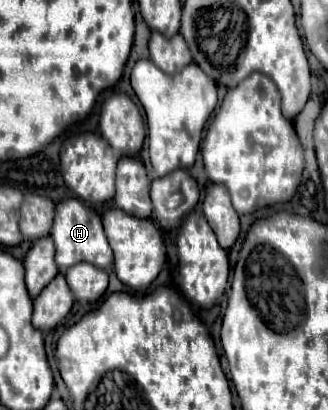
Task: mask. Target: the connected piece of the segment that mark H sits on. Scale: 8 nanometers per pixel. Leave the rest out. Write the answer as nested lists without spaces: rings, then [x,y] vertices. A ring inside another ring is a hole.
[[[66,199],[56,205],[56,219],[52,225],[52,239],[56,245],[56,265],[60,273],[76,263],[92,263],[98,269],[106,269],[112,265],[112,249],[108,247],[102,221],[96,211],[84,207],[78,199]]]

